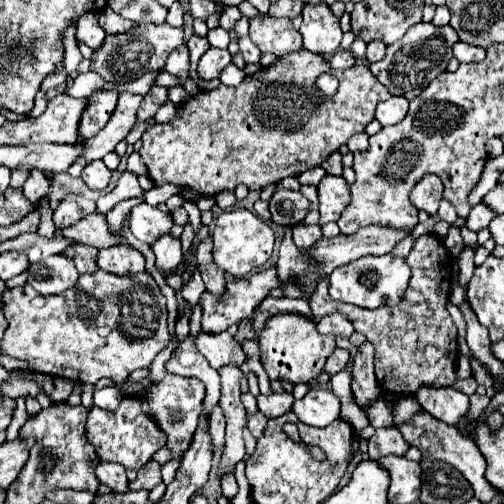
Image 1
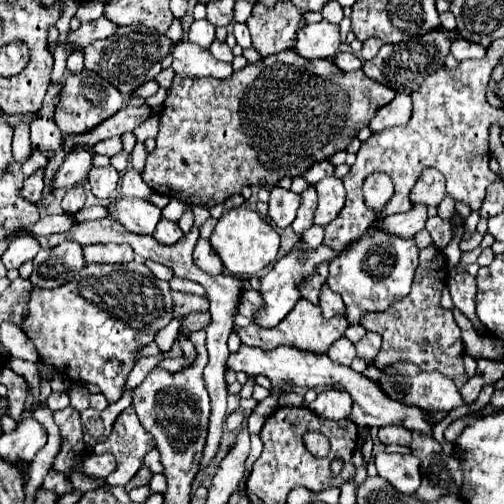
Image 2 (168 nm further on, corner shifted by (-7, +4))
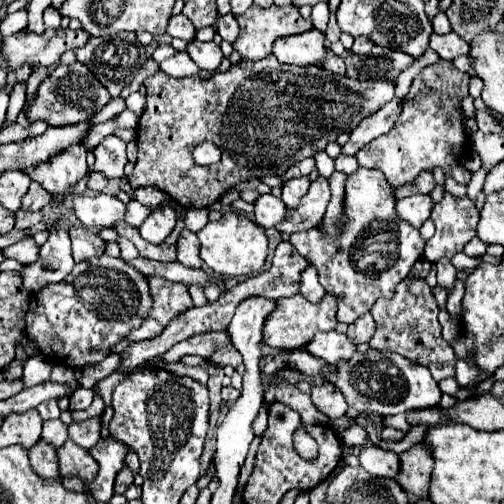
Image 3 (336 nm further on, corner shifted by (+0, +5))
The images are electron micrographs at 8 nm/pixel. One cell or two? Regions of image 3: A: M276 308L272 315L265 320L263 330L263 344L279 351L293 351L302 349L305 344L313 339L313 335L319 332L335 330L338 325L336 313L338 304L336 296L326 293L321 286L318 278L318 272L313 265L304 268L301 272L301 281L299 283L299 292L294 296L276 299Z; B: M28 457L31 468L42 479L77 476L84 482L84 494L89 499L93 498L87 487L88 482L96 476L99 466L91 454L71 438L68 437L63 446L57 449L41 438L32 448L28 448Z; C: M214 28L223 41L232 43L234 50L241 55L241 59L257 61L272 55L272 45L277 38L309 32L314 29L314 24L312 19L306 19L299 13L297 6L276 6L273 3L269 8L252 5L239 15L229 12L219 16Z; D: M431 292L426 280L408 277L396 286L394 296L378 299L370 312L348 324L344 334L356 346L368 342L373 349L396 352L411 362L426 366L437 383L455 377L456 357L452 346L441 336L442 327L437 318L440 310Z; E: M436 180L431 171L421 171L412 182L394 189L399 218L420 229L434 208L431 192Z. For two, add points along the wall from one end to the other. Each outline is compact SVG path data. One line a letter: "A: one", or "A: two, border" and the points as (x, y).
A: two, border (325, 292), (316, 302), (310, 302), (300, 293), (298, 294)
B: two, border (56, 449), (57, 470), (61, 477)
C: two, border (235, 15), (234, 19), (238, 26), (238, 33), (232, 43)
D: two, border (370, 311), (374, 323), (374, 331), (368, 342)
E: two, border (429, 195), (417, 193), (396, 200)

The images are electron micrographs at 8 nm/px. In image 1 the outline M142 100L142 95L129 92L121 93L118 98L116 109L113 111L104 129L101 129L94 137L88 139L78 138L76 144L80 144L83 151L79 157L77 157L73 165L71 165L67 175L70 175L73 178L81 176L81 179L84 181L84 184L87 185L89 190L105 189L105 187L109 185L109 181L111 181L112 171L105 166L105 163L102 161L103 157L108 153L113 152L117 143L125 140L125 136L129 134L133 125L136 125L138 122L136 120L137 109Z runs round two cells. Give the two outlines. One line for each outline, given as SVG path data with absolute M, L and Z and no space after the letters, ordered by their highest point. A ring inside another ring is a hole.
M129 92L121 93L115 111L113 111L104 129L97 135L88 139L78 138L76 144L82 146L83 151L77 157L67 172L71 177L82 175L83 168L95 160L103 160L103 157L114 151L120 141L125 140L133 125L138 122L136 114L138 106L143 100L142 95Z
M95 160L83 168L81 179L89 190L105 189L111 181L112 171L105 166L102 160Z

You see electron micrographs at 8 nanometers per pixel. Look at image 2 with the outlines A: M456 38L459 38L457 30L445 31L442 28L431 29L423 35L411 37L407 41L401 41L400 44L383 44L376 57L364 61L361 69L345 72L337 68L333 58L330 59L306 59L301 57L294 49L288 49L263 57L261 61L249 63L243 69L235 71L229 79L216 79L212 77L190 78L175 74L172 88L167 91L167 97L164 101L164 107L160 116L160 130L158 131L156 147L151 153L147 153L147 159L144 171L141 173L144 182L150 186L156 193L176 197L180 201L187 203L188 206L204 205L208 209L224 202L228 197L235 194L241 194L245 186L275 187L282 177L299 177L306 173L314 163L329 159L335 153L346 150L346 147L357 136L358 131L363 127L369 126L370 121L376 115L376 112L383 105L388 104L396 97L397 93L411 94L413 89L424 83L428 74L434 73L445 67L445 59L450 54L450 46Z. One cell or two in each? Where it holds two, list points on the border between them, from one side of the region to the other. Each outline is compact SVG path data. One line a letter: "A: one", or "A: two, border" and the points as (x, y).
A: two, border (361, 68), (372, 79), (387, 84), (396, 94)

